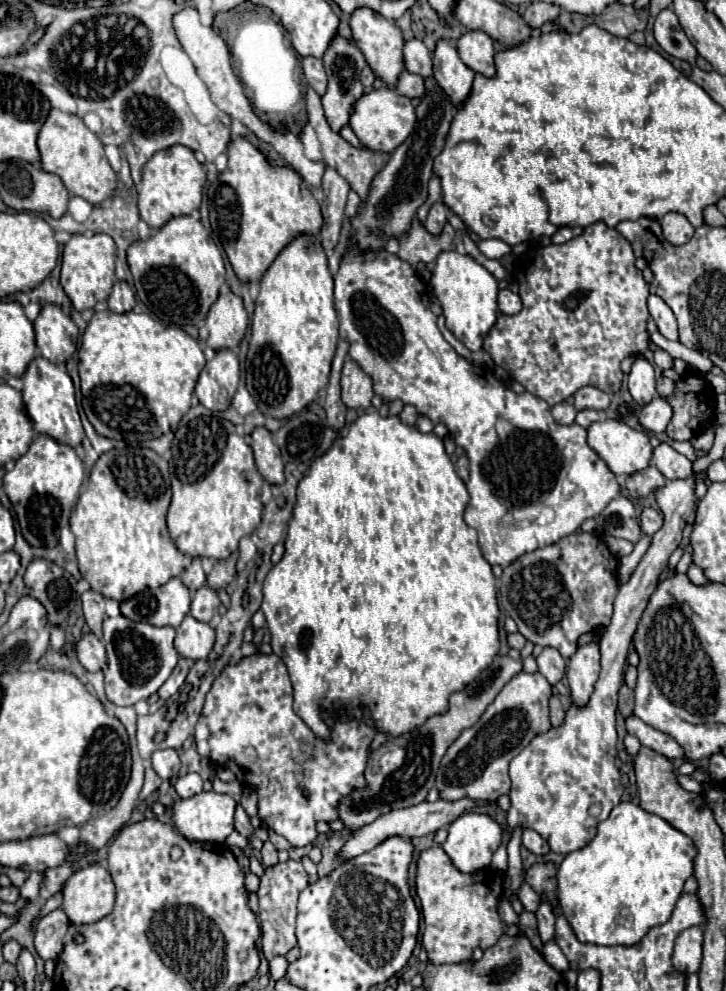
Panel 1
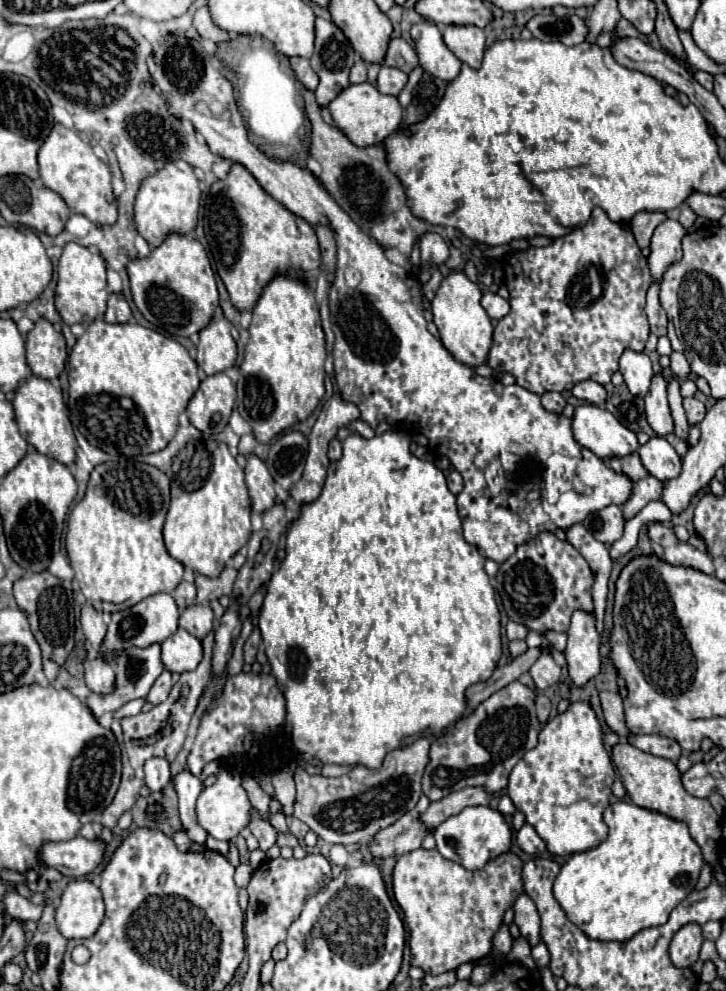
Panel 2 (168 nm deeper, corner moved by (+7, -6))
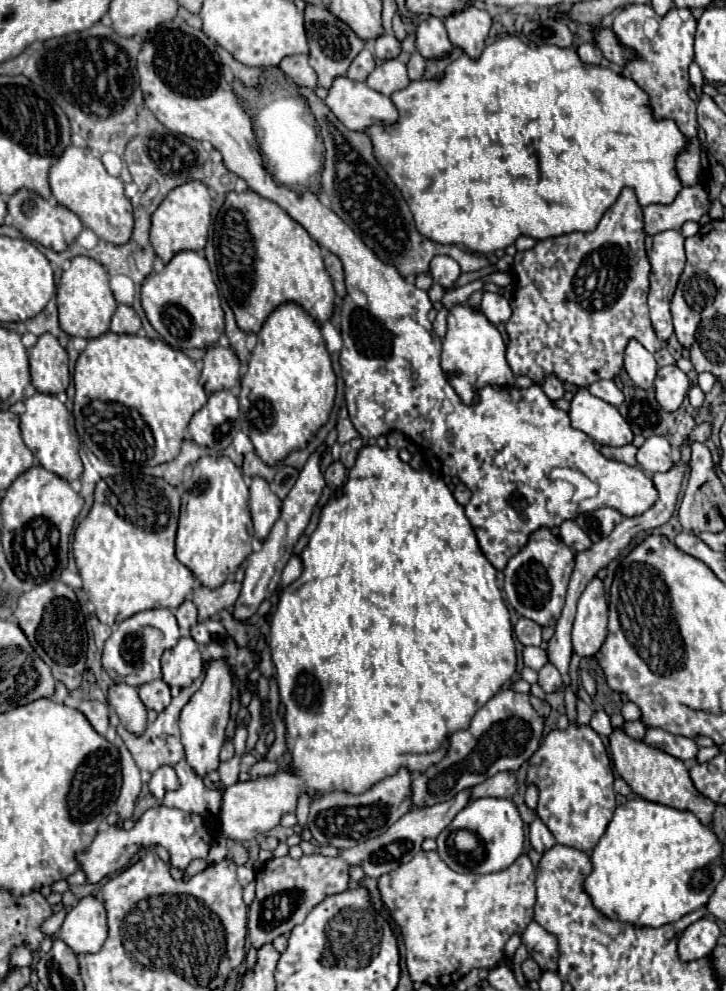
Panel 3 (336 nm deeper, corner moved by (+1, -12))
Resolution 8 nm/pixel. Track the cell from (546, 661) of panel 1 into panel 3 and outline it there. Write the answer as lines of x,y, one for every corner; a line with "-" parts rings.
545,664
541,670
539,670
539,686
545,690
545,692
555,692
563,686
563,680
561,680
561,674
559,670
553,666
553,664

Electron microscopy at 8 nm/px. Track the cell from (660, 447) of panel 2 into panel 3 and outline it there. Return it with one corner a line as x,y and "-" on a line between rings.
651,436
637,450
637,462
647,472
667,472
673,466
671,446
663,436

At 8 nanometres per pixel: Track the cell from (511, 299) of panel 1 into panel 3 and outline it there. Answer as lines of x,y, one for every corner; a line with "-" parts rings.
483,292
481,298
481,310
487,316
487,320
491,324
499,324
499,322
507,322
511,318
511,306
509,302
495,292

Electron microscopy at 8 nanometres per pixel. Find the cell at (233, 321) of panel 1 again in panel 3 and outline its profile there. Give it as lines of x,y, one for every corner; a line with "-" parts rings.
223,346
207,350
199,382
207,394
231,390
235,384
239,384
239,358
235,356
235,352

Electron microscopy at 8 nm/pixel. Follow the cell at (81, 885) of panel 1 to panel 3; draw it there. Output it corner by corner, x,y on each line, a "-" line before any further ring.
87,896
75,904
67,914
59,938
75,954
99,952
107,938
107,916
105,906
95,896

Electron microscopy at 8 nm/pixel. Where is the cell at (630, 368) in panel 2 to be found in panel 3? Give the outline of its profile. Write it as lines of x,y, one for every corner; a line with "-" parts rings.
629,340
625,348
625,370
635,382
635,386
641,386
645,390
653,388
657,364
655,364
653,354
647,352
643,344
639,344
637,340

